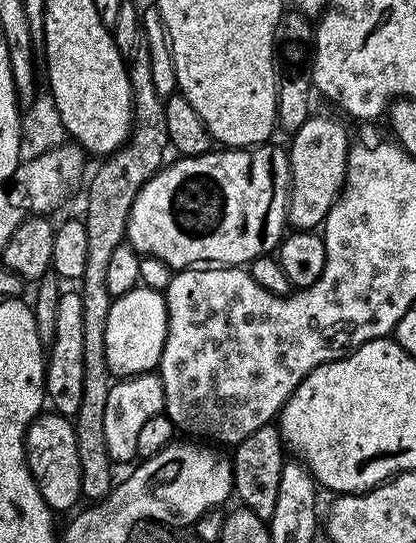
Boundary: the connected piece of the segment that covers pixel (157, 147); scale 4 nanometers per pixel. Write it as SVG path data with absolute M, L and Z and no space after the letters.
M144 41L133 51L127 70L132 87L134 127L125 145L100 162L102 164L87 189L87 205L83 214L87 229L87 268L79 285L83 301L83 398L73 424L79 450L81 494L93 503L105 500L115 485L111 471L113 462L107 453L103 426L107 393L111 386L111 372L106 365L105 331L106 317L113 299L106 285L107 266L115 249L124 242L126 221L139 189L161 169L165 151L170 146L164 100L155 89L150 50Z

